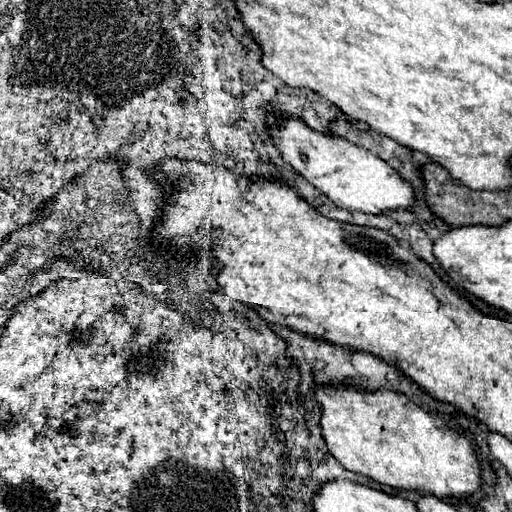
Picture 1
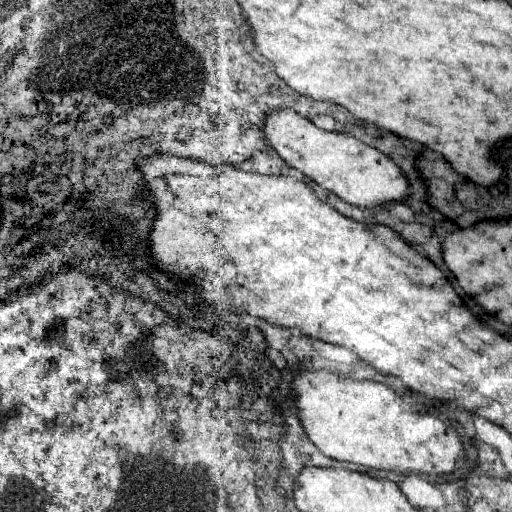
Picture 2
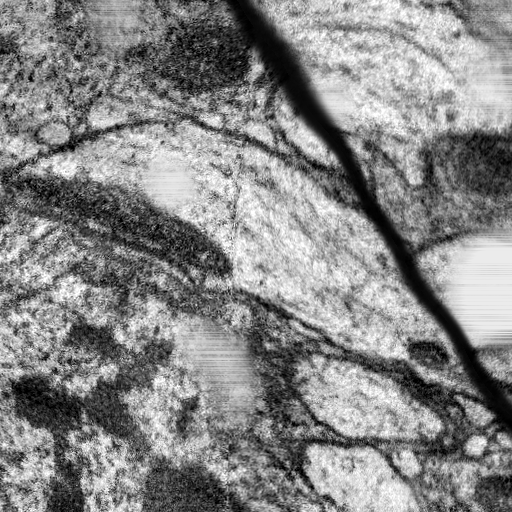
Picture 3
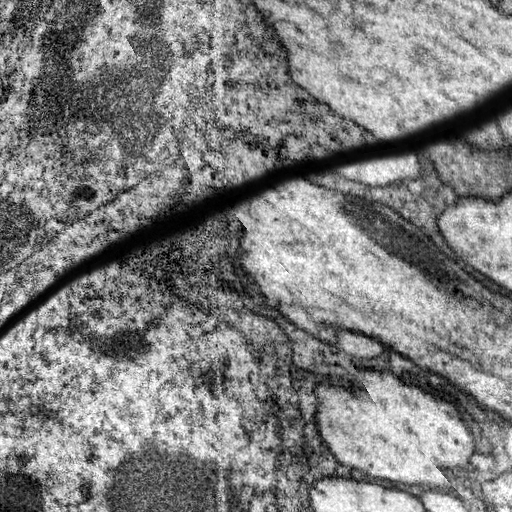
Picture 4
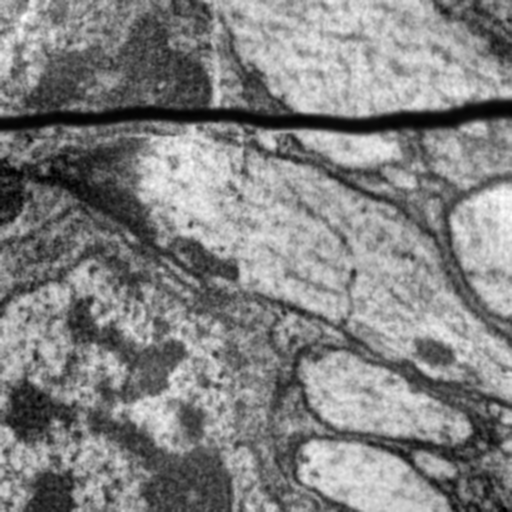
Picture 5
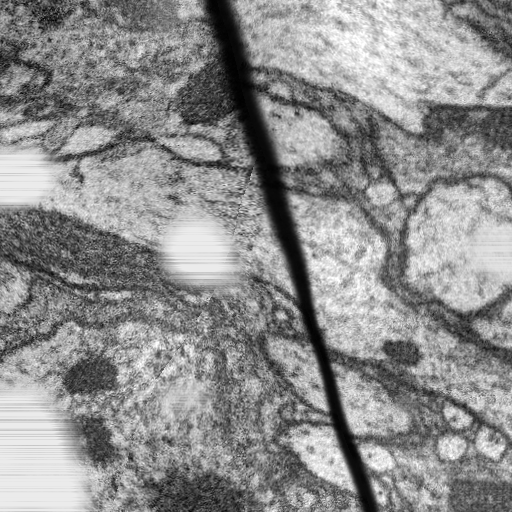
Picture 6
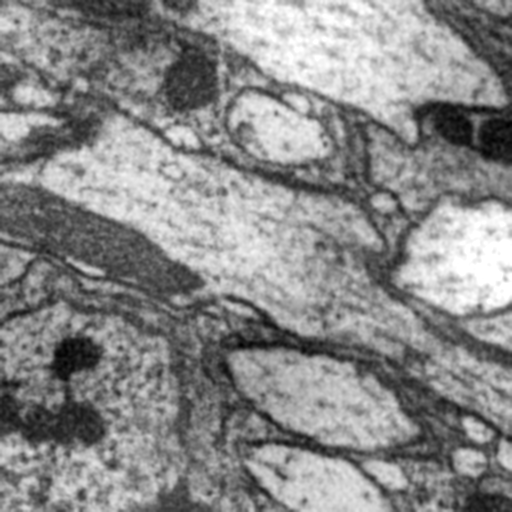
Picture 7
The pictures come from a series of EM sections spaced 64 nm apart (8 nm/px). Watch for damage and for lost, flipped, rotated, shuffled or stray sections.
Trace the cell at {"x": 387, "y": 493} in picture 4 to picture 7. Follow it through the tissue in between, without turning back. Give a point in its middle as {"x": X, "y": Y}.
{"x": 323, "y": 488}

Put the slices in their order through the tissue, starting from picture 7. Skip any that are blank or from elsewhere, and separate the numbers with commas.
7, 6, 3, 5, 2, 1, 4

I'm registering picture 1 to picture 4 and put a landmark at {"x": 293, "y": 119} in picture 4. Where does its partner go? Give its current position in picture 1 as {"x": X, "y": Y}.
{"x": 275, "y": 103}

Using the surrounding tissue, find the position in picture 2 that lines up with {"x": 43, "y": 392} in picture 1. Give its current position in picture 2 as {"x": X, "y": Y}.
{"x": 26, "y": 386}

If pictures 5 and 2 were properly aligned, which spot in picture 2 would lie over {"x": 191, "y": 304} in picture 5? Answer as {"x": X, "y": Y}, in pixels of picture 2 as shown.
{"x": 173, "y": 320}

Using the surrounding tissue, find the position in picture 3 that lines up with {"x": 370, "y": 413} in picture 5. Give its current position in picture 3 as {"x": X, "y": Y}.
{"x": 372, "y": 422}

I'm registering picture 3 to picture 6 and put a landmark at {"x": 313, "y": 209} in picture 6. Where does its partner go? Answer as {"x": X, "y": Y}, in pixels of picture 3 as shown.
{"x": 321, "y": 198}

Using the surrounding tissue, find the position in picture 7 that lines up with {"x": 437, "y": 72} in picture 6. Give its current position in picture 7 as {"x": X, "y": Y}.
{"x": 432, "y": 72}

